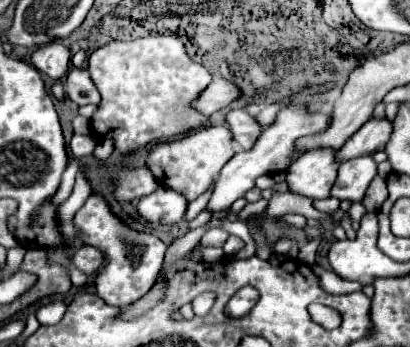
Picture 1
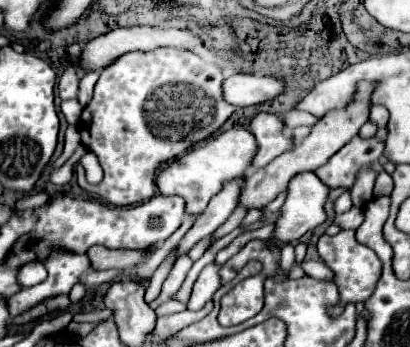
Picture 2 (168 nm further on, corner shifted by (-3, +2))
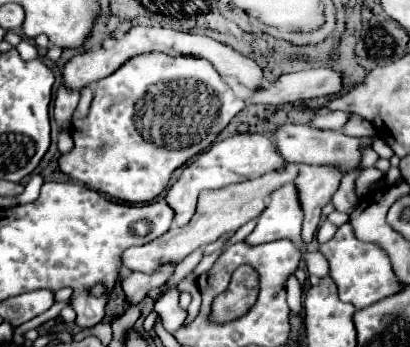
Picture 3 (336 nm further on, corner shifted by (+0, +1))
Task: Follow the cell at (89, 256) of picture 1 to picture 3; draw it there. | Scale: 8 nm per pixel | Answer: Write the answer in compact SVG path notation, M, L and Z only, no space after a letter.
M287 164L283 170L279 172L269 172L261 178L255 180L245 180L241 184L233 184L233 186L225 186L219 190L205 190L199 196L199 204L197 204L197 212L193 214L193 218L181 226L181 228L171 228L167 234L159 236L157 240L151 240L149 244L137 246L137 248L129 248L123 254L123 264L131 270L143 272L143 274L153 274L157 272L163 264L179 264L185 256L189 256L191 252L195 252L197 248L203 248L211 242L215 242L217 238L221 238L227 232L235 232L239 226L247 224L249 220L255 220L257 214L261 214L261 210L265 210L265 202L267 196L281 184L291 182L297 176L297 164Z

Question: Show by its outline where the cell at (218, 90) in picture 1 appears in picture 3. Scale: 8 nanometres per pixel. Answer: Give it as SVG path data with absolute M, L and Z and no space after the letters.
M309 68L295 74L283 74L277 82L255 92L255 104L287 104L319 96L335 96L343 90L343 74L331 68Z

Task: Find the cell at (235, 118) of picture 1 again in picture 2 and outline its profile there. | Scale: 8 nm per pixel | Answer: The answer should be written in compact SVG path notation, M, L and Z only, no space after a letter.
M256 113L250 119L250 133L256 137L258 153L252 161L254 169L266 167L272 159L276 159L280 153L288 151L294 143L284 135L282 121L272 113Z

